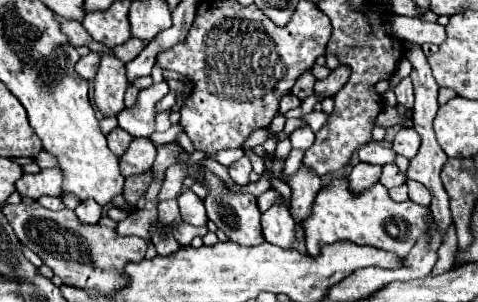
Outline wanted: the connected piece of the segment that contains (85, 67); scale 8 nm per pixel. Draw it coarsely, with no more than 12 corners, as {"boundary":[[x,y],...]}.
{"boundary":[[88,53],[76,63],[76,73],[86,81],[96,77],[100,55]]}

